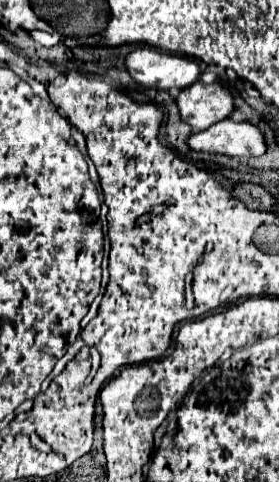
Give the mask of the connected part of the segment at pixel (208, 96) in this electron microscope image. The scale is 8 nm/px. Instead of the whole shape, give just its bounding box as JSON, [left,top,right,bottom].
[176,83,232,131]

